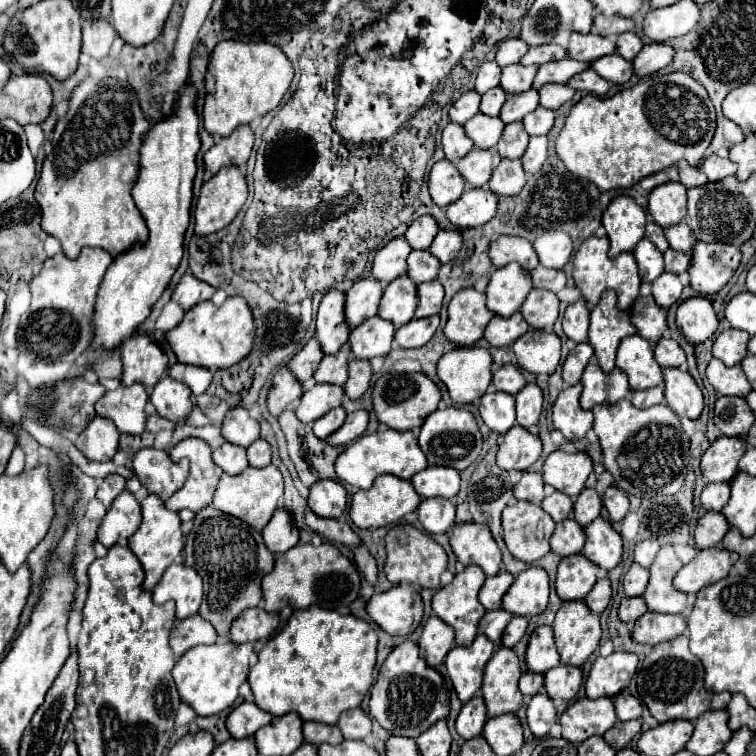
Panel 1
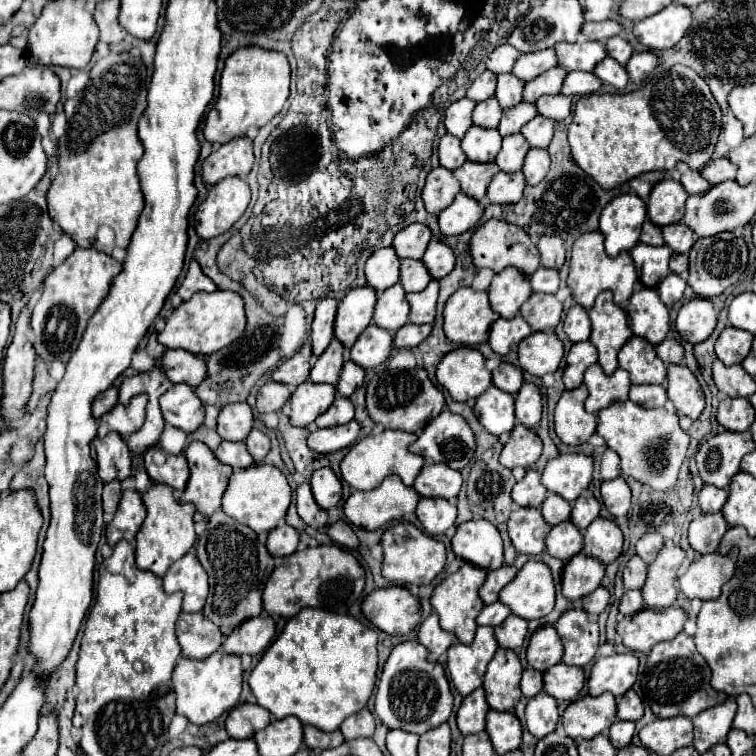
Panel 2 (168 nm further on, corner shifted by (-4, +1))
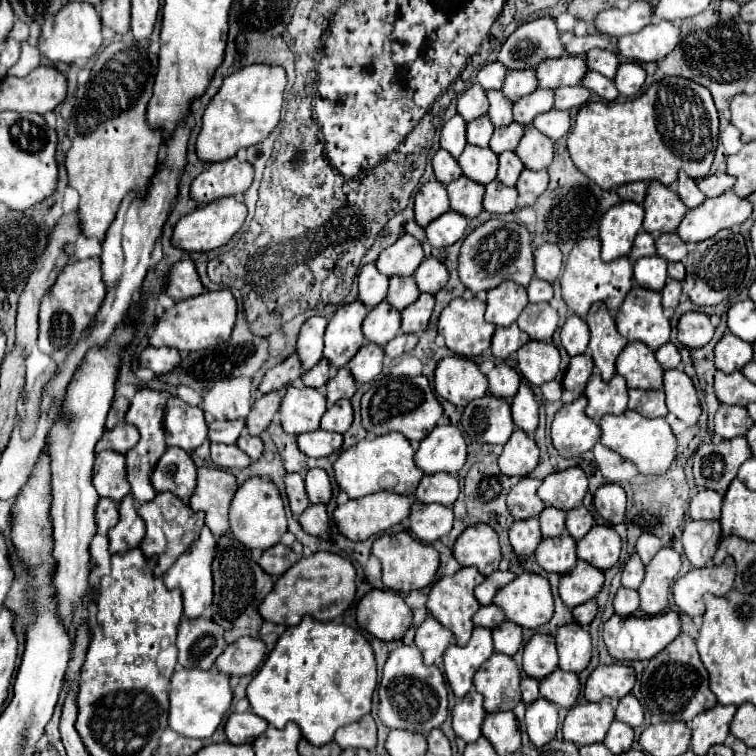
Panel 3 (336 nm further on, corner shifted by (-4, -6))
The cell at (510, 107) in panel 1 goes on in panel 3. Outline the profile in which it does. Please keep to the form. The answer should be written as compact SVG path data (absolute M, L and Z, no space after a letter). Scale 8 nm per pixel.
M511 123L509 127L499 127L499 129L495 129L489 147L497 155L501 155L503 151L515 151L523 133L525 133L525 127L517 127L517 123Z

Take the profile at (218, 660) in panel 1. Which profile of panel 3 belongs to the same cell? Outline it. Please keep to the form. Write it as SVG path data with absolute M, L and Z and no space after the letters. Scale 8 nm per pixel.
M215 667L209 671L201 669L177 669L171 679L169 693L169 729L183 737L211 737L221 723L225 711L229 709L233 699L229 675L217 671Z

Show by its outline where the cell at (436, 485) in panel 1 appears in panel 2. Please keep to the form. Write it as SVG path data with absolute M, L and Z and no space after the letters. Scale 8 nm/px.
M431 464L419 472L413 488L423 498L451 500L461 490L461 472L449 468L447 464Z

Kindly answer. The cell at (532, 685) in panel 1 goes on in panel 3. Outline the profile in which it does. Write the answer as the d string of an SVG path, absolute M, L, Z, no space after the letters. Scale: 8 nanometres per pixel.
M523 677L521 679L521 693L523 693L523 703L529 705L539 697L539 681L533 677Z

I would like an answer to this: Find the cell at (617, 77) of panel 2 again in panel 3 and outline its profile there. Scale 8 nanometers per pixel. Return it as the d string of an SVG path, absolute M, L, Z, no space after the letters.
M587 71L581 85L605 101L615 101L619 95L615 83L611 79L605 79L603 75L597 75L597 71Z

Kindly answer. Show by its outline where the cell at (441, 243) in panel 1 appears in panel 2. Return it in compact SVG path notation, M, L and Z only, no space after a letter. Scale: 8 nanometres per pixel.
M433 238L429 242L429 246L427 246L423 262L425 262L429 274L435 280L439 280L439 278L447 276L453 270L453 266L455 266L455 254L453 254L453 250L445 242Z

